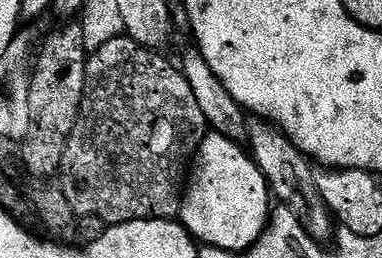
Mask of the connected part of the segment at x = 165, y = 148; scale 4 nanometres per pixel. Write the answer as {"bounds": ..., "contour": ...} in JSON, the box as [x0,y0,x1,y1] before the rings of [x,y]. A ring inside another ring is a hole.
{"bounds":[58,34,209,226],"contour":[[[127,34],[111,37],[89,55],[80,117],[68,139],[68,145],[64,151],[58,173],[59,187],[64,193],[66,202],[71,206],[77,217],[97,216],[102,218],[105,225],[108,226],[125,224],[135,220],[176,220],[179,217],[182,185],[186,180],[186,169],[209,131],[209,126],[208,119],[205,118],[201,108],[198,107],[198,102],[194,98],[194,90],[190,90],[190,82],[186,82],[183,71],[177,65],[175,68],[166,57],[160,55],[164,54],[151,48],[143,48],[141,44],[134,42]]]}

